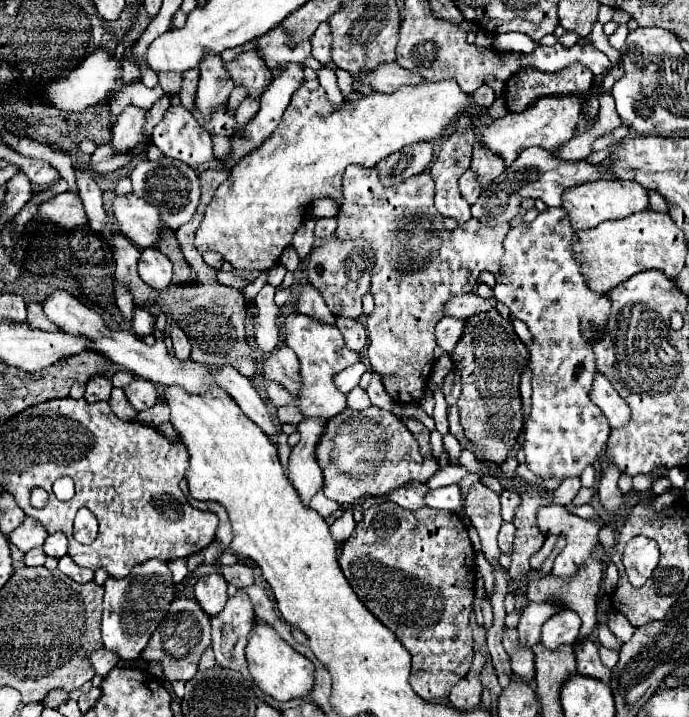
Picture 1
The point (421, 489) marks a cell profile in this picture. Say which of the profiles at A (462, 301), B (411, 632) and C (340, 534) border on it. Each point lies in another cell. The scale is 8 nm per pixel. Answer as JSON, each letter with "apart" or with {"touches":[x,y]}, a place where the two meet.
{"A":"apart","B":{"touches":[405,508]},"C":"apart"}

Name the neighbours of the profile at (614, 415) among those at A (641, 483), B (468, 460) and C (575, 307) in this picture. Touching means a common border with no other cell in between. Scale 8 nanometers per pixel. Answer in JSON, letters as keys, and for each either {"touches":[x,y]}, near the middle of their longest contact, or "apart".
{"A":"apart","B":"apart","C":{"touches":[597,404]}}

